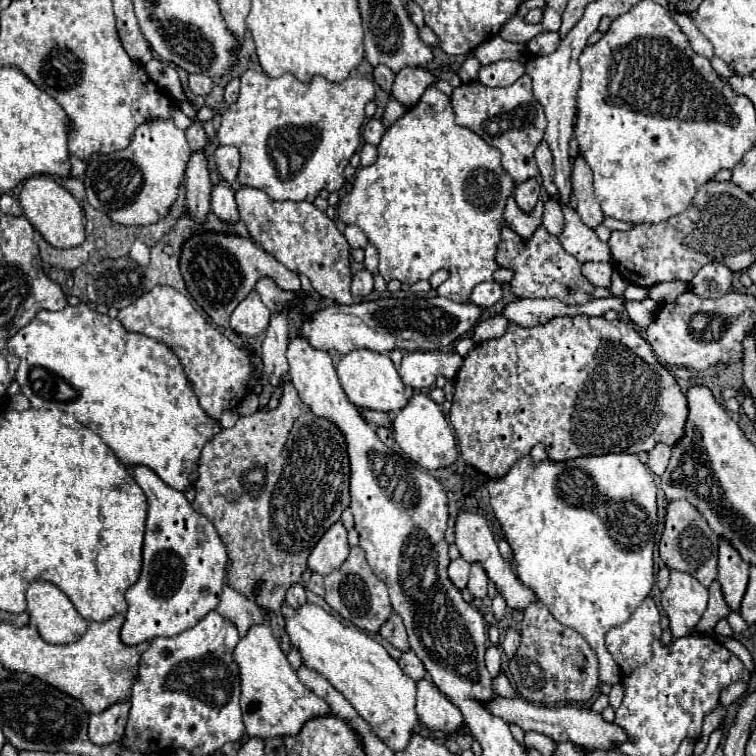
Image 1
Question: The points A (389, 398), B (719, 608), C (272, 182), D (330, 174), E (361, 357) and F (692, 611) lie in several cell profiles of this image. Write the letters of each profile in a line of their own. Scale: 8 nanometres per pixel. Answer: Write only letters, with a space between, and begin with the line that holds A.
A E
B
C D
F

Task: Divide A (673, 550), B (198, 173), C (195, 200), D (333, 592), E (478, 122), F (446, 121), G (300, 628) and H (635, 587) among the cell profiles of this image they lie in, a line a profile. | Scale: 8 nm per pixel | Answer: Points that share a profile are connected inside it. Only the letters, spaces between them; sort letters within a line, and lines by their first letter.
A
B C
D
E
F
G
H

